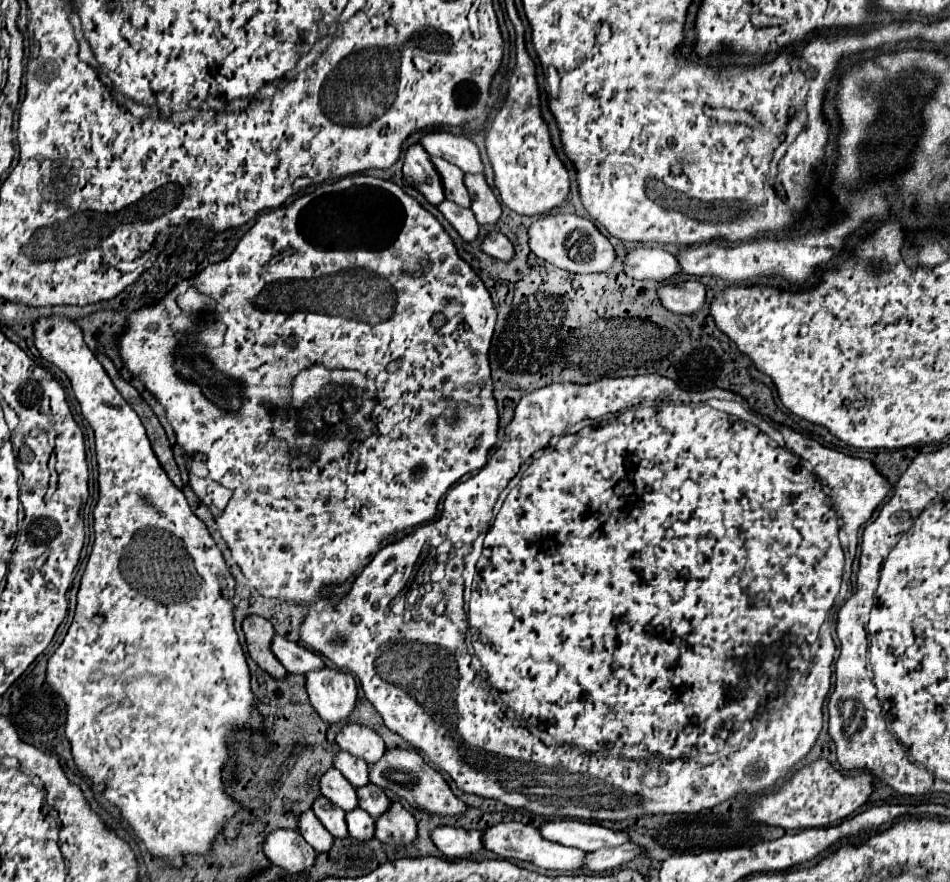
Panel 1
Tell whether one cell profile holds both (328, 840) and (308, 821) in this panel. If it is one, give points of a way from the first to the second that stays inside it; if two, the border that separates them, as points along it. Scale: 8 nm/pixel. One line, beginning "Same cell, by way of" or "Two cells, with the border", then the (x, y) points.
Same cell, by way of (319, 829)

